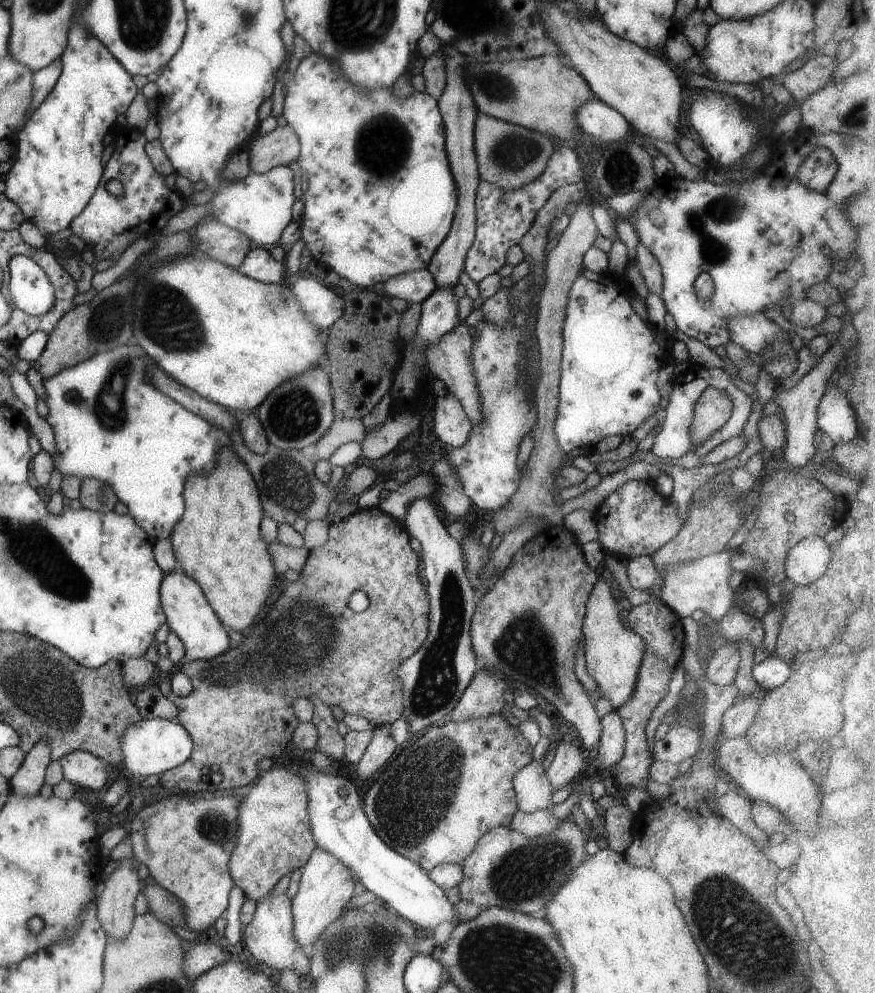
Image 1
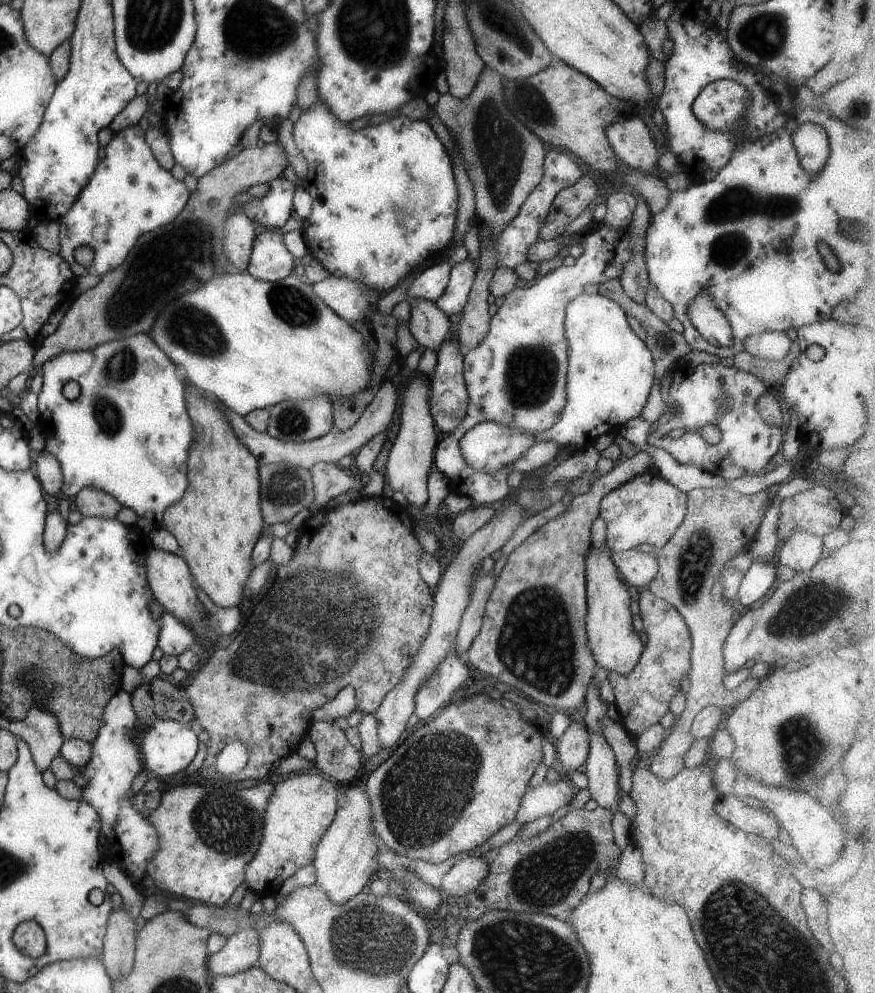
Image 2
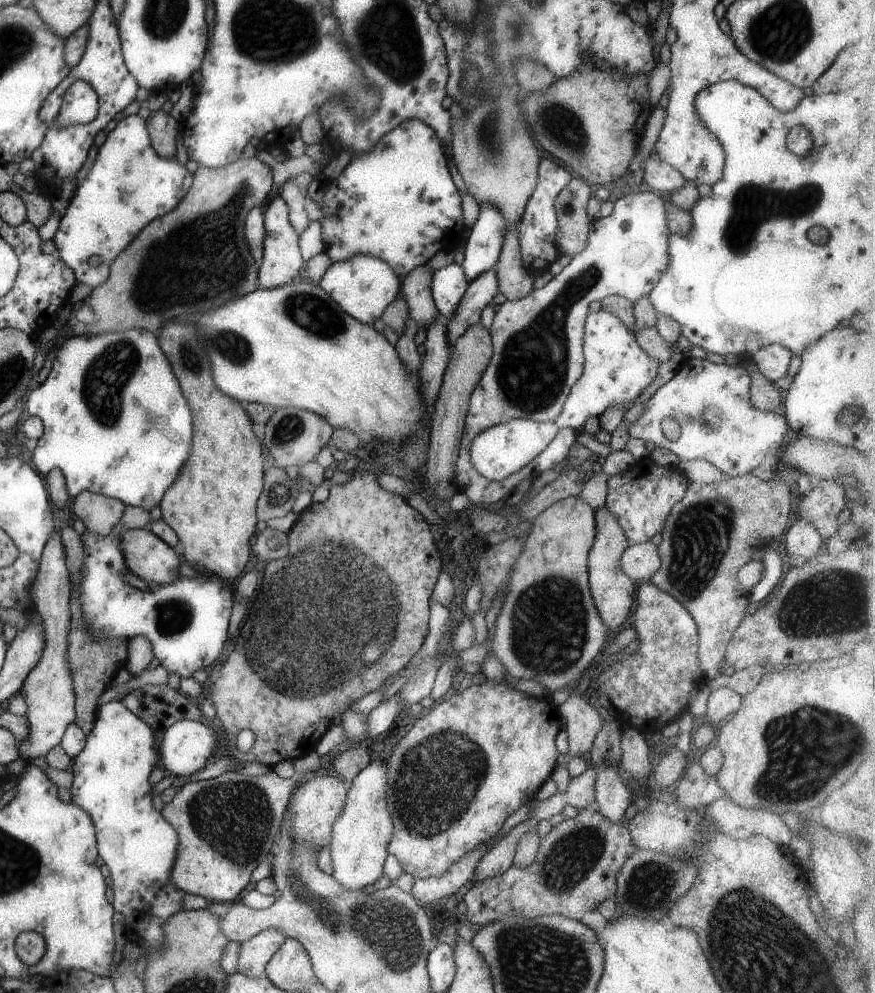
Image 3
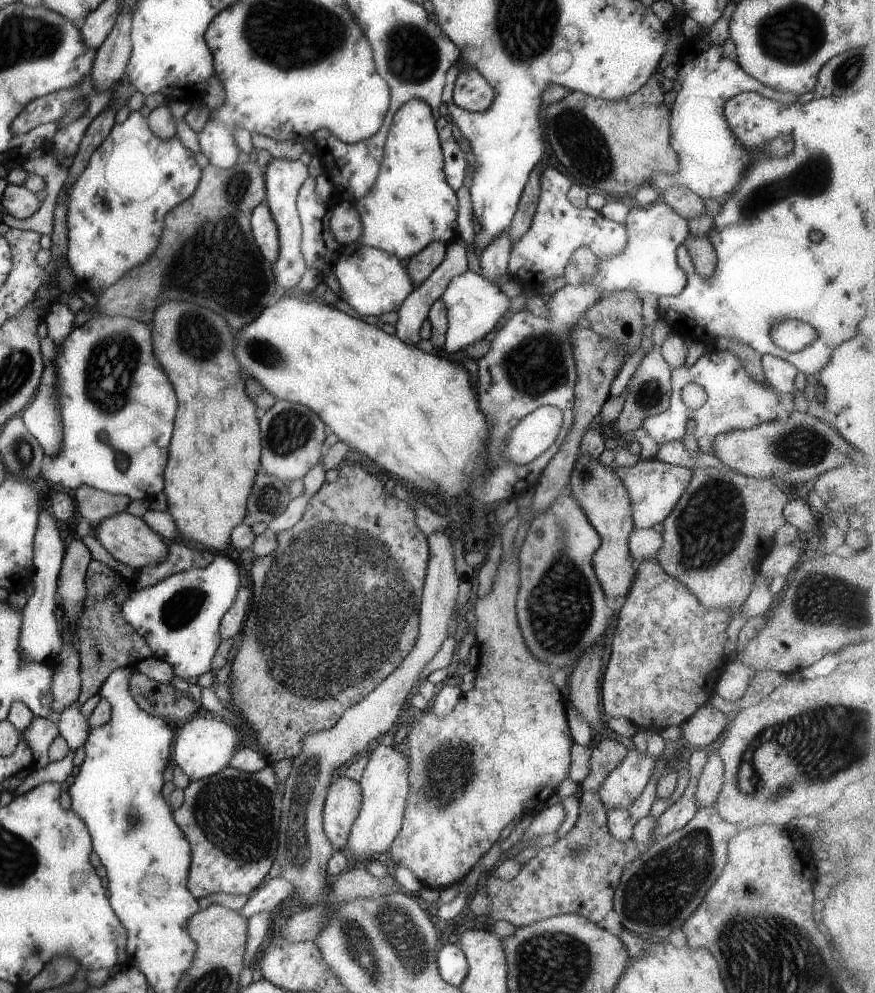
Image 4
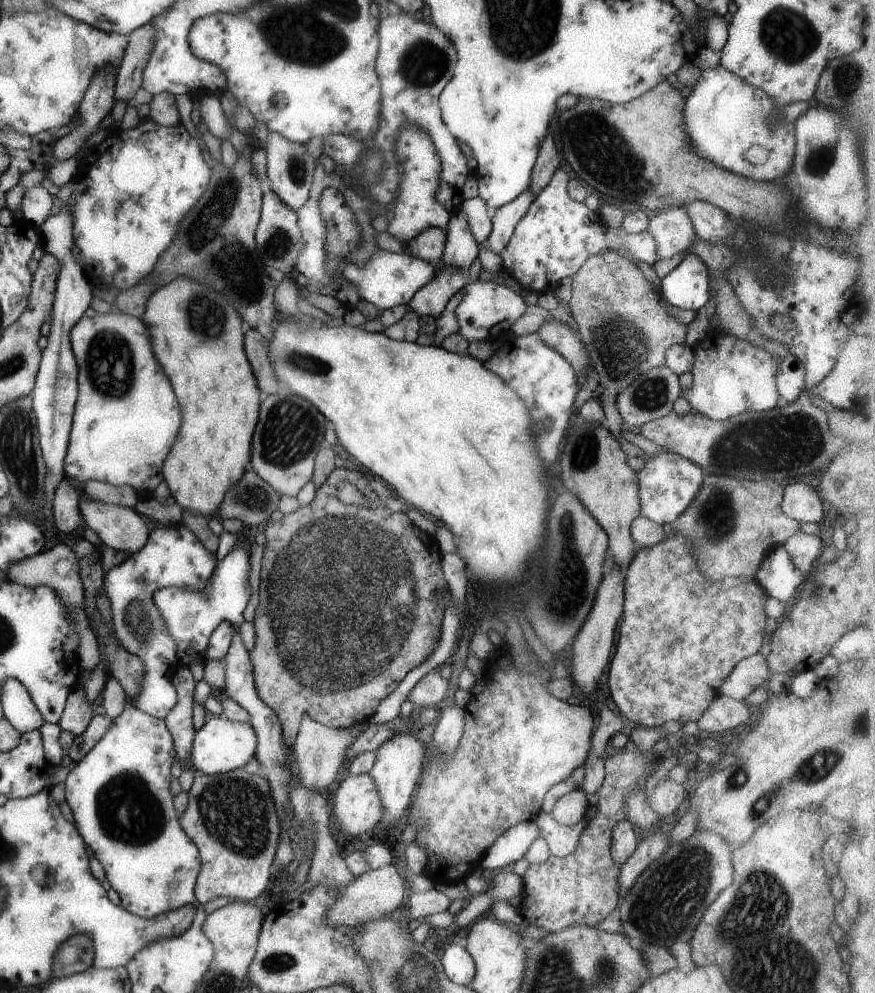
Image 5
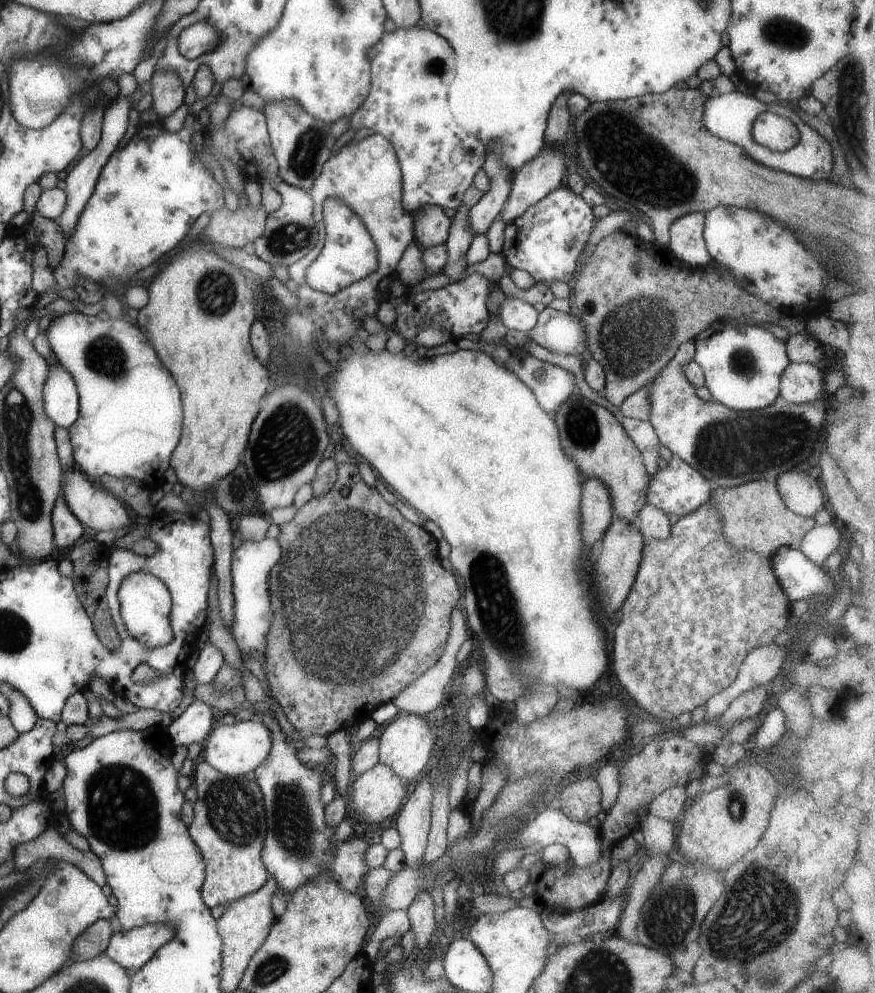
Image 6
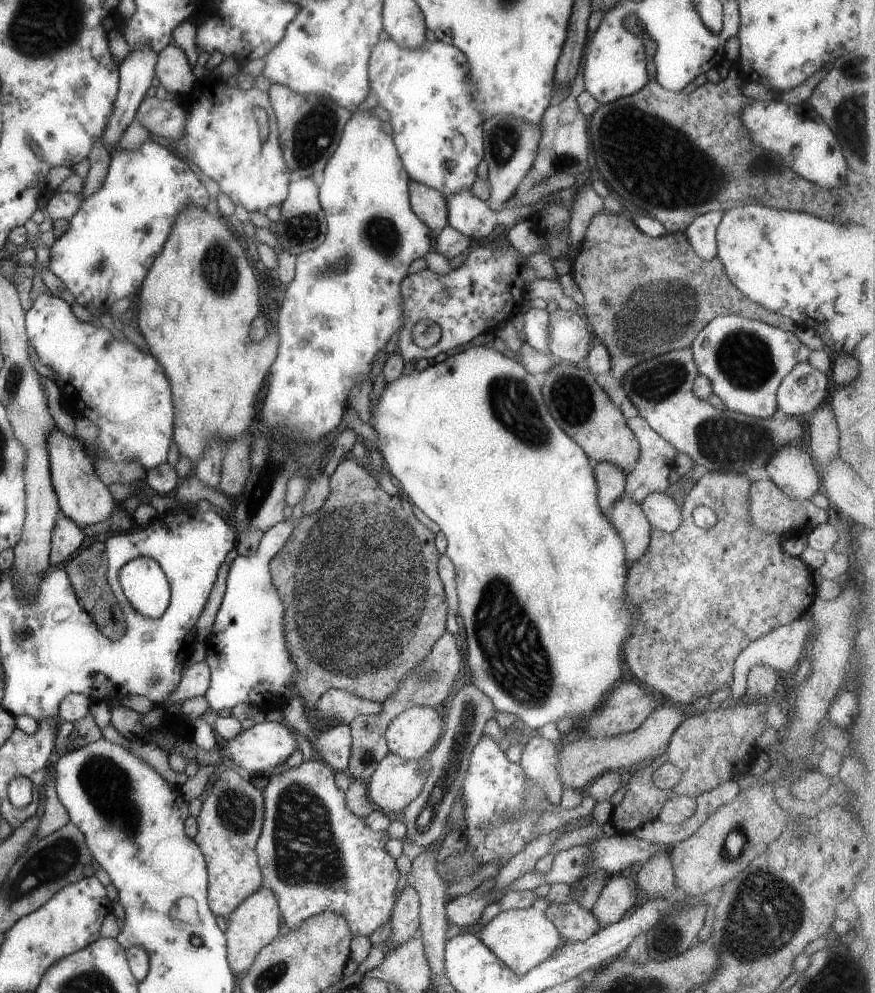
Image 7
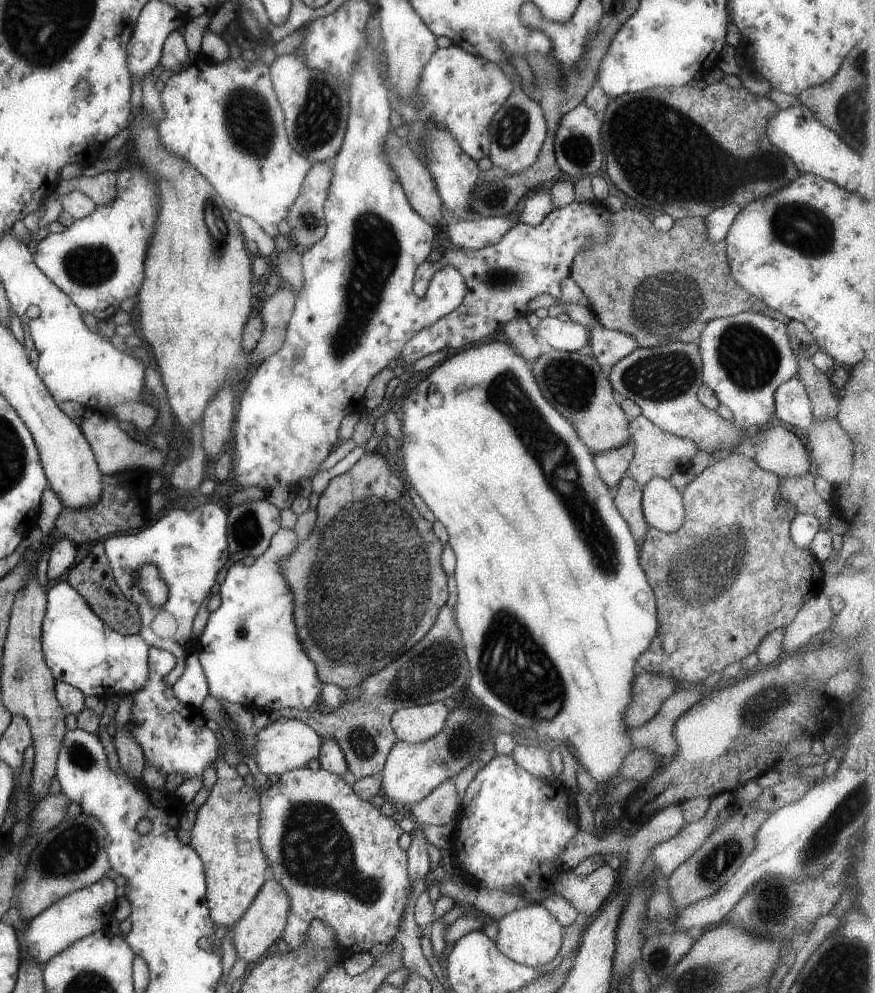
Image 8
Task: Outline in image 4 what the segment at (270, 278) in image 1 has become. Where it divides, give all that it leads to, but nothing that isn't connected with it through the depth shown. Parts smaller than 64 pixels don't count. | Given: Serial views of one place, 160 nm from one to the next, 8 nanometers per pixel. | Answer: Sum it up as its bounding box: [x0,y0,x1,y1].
[264,158,307,292]

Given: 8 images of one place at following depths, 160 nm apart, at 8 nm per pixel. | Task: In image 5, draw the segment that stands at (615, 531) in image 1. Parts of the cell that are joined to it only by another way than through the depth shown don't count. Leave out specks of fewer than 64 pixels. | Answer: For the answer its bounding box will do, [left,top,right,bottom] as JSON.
[636,451,703,525]

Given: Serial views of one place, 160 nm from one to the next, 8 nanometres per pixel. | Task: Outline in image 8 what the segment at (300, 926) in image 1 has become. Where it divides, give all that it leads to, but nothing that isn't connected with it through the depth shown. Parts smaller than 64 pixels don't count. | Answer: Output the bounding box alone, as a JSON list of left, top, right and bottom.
[390,701,449,744]

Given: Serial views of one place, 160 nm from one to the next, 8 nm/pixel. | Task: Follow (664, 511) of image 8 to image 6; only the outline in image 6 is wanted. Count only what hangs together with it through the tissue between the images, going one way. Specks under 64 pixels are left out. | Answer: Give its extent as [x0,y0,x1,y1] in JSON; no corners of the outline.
[632,502,670,542]

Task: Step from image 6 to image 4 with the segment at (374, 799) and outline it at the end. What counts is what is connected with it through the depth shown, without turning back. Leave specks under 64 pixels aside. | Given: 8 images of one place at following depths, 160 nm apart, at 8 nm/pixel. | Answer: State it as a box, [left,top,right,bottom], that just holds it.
[322,776,360,849]

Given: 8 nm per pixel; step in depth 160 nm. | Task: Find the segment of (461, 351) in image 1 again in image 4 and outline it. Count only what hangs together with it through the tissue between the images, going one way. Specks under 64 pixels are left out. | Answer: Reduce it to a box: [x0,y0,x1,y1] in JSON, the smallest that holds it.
[404,241,446,288]

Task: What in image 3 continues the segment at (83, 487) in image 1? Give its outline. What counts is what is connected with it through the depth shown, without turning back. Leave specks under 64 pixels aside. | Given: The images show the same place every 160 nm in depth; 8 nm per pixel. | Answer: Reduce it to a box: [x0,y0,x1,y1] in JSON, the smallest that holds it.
[73,491,125,536]

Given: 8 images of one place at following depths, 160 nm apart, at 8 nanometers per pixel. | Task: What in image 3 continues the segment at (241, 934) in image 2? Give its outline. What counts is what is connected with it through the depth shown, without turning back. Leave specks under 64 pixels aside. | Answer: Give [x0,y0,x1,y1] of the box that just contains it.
[237,927,286,977]

